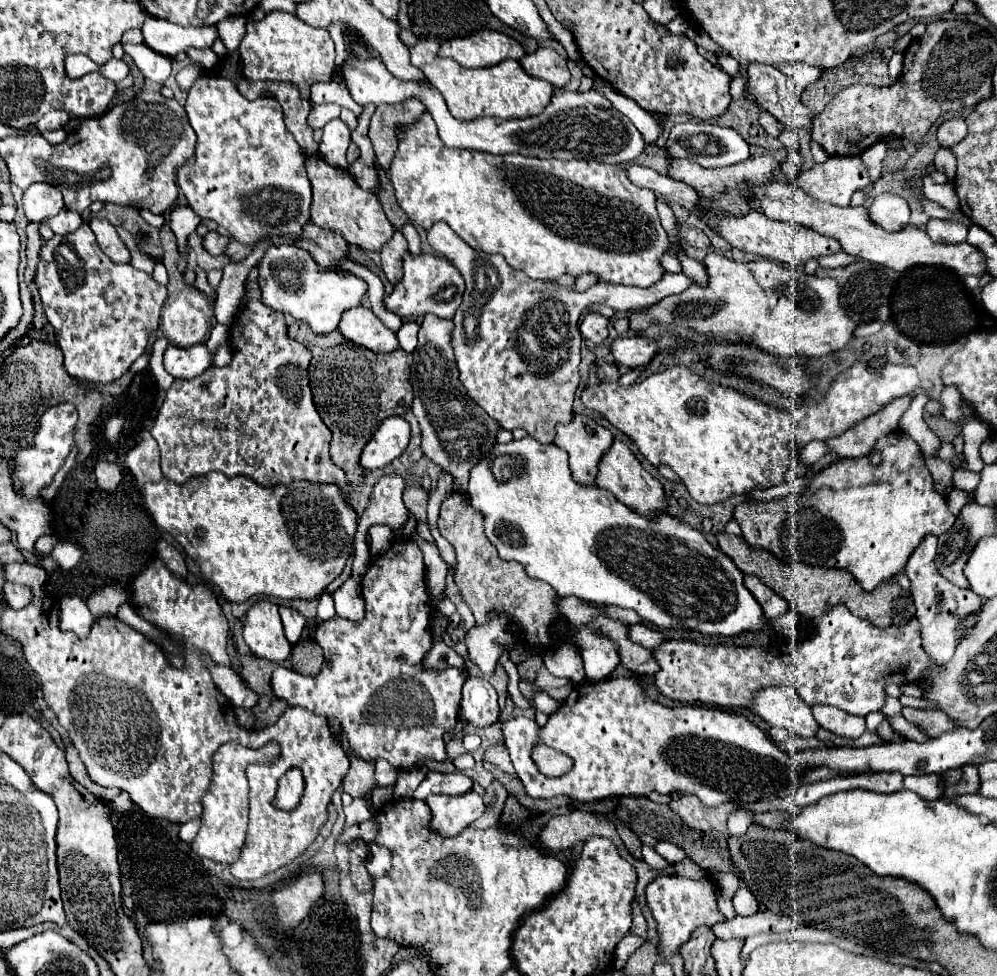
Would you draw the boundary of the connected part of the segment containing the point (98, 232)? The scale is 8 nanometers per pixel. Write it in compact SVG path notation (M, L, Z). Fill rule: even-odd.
M91 218L89 222L93 234L97 236L97 242L101 250L115 262L115 264L129 264L129 250L125 248L123 240L115 232L115 226L109 220L103 218Z

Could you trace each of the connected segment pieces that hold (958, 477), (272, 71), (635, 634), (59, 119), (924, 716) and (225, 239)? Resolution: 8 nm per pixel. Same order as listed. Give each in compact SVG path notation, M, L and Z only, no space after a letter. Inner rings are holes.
M955 470L955 474L953 474L953 486L961 488L961 490L967 490L967 492L973 492L977 488L979 480L981 480L981 472Z
M269 12L263 20L249 18L239 44L243 74L251 80L289 80L297 84L301 96L309 98L309 86L329 82L335 68L335 44L325 28L313 28L289 12Z
M631 624L627 636L629 636L631 642L641 644L641 646L645 646L645 648L655 648L657 644L661 644L661 640L667 640L665 634L653 632L651 628L645 628L643 624Z
M49 110L39 122L37 122L37 128L39 130L57 130L57 128L63 128L67 124L69 116L65 110Z
M903 708L903 716L907 718L907 722L913 722L913 724L921 726L931 738L937 738L937 736L941 736L945 732L957 730L957 724L953 724L953 720L941 710Z
M209 232L205 238L203 238L203 246L209 254L223 254L225 248L229 246L229 236L223 236L219 232Z

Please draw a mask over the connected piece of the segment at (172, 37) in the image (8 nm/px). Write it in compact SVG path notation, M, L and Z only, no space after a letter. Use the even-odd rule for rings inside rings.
M149 18L147 24L141 28L145 44L163 54L163 56L175 56L187 48L211 48L217 40L215 26L205 28L181 28L177 24L171 24L163 18Z

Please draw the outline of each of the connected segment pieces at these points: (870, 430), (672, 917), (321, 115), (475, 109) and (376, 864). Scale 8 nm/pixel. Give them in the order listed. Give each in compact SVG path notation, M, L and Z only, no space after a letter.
M907 394L901 400L893 400L893 404L885 406L881 412L869 416L865 422L849 428L847 432L843 432L839 438L827 440L831 452L837 452L841 458L859 458L859 456L867 456L871 454L875 442L889 434L895 432L899 428L899 420L903 416L903 412L909 408L913 396Z
M707 874L703 880L693 880L693 878L683 878L683 876L659 876L649 886L645 888L647 896L647 906L653 912L653 918L657 920L657 934L659 934L659 944L657 944L657 954L667 960L673 954L679 954L681 946L693 936L693 932L701 926L713 928L719 922L725 922L727 918L717 906L717 894L719 888L711 874Z
M313 104L313 108L311 108L311 114L309 114L309 124L311 124L311 128L323 128L329 120L333 120L333 118L339 118L339 106L325 106L325 104L321 104L321 106L317 106L317 104Z
M421 40L411 48L411 64L423 70L427 80L443 94L449 112L459 120L475 118L527 118L535 116L549 104L553 86L549 82L531 78L517 60L503 60L501 64L473 70L459 66L453 58L439 56L439 44Z
M369 844L369 862L367 862L367 870L373 878L377 876L387 876L391 872L393 864L391 864L391 852L385 846L379 844Z

